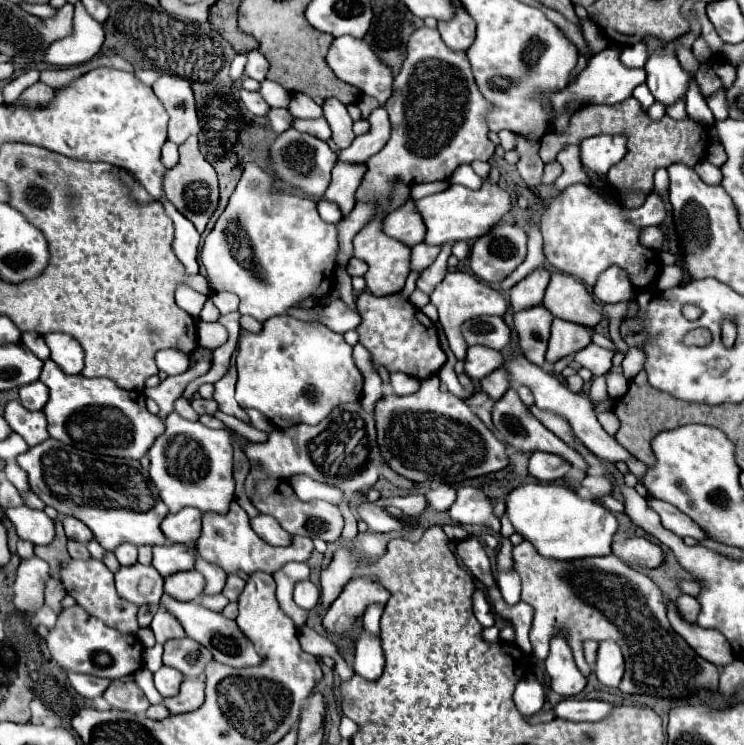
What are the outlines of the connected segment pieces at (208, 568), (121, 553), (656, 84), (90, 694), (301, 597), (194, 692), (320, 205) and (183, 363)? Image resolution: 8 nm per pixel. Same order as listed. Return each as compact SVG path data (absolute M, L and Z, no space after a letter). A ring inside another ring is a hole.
M197 558L195 570L199 570L205 576L205 594L219 594L223 590L227 574L219 566L215 566L203 558Z
M121 544L121 546L115 550L115 556L117 556L119 564L131 566L131 564L137 562L137 546L133 546L133 544Z
M647 36L643 42L649 46L651 52L645 64L647 86L657 102L661 102L663 106L673 106L675 102L685 98L693 74L691 72L685 74L673 50L667 48L661 40Z
M67 672L67 678L71 682L71 686L83 696L83 698L97 698L101 696L107 686L111 684L111 680L105 678L97 678L91 674L75 674L75 672Z
M303 580L295 584L293 590L293 600L307 610L313 610L319 606L319 598L321 598L321 588L315 586L311 580Z
M185 680L181 684L181 692L173 698L165 698L165 706L171 714L185 714L197 710L205 698L205 684L201 680Z
M325 198L317 200L317 210L319 210L319 216L321 216L325 222L337 224L337 222L341 220L341 210L339 210L339 206L333 204L333 202L329 202L329 200L325 200Z
M173 348L169 350L161 350L161 354L155 356L157 358L157 366L161 372L165 372L167 376L173 376L173 374L181 374L189 368L189 356L183 354L183 352L177 352Z

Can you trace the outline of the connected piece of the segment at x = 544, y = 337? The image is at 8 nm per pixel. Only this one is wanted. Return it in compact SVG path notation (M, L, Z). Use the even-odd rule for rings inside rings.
M543 304L519 310L515 314L515 332L519 334L519 346L525 358L537 366L545 364L551 322L553 314Z

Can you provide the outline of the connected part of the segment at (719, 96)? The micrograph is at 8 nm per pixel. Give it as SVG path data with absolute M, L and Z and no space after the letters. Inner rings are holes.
M725 90L711 96L711 102L707 102L715 120L727 120L727 106L725 106Z

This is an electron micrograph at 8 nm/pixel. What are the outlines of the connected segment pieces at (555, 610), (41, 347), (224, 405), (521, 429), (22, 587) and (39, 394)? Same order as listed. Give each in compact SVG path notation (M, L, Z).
M523 540L521 544L513 546L513 562L515 570L521 576L523 590L521 600L533 606L535 620L531 626L531 666L537 664L537 660L545 660L547 656L547 642L553 638L555 632L563 630L567 634L567 640L571 648L579 650L585 640L615 640L625 656L627 670L623 676L623 682L619 686L625 694L651 694L651 696L663 696L663 698L683 698L695 694L699 688L715 690L719 684L719 670L715 664L701 658L669 624L665 614L665 600L661 590L655 586L655 582L621 562L617 556L597 556L597 558L579 558L579 560L549 560L543 558L529 540Z
M23 332L21 334L21 342L41 360L47 360L49 358L49 348L45 344L45 338L39 336L37 332Z
M231 368L219 382L215 382L213 400L219 404L221 412L231 414L231 416L235 416L235 418L239 418L243 422L249 422L249 416L245 414L245 410L241 410L241 406L233 398L235 384L237 384L237 372L235 372L235 368Z
M511 388L509 394L505 394L501 400L495 402L493 406L493 426L497 430L497 434L501 436L501 440L505 444L509 444L513 450L519 450L519 452L535 452L535 450L545 450L545 452L553 452L553 454L559 454L563 456L565 460L569 460L575 468L579 470L587 470L587 462L583 460L583 456L573 450L571 446L567 446L559 436L555 436L551 430L547 430L531 412L529 408L521 402L521 398L517 396L517 392Z
M33 556L19 564L17 578L13 584L13 590L15 590L13 602L19 612L35 614L37 608L45 604L43 590L47 580L49 580L49 564L43 562L41 558Z
M31 382L19 388L19 400L29 410L41 410L49 400L49 388L43 382Z

